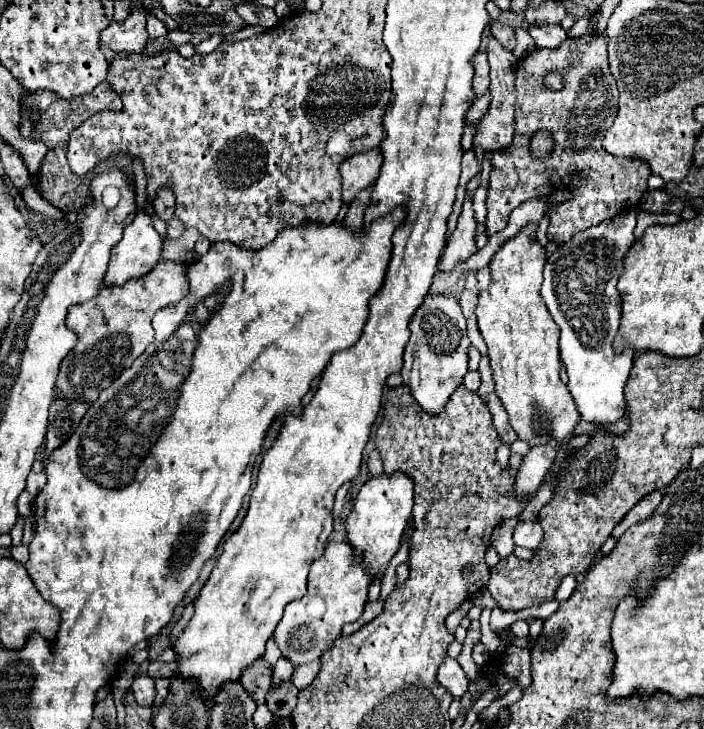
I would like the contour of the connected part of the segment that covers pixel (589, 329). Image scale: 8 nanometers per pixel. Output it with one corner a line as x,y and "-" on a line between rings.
640,207
632,211
624,211
616,215
610,221
604,221
600,225
588,227
580,233
576,233
564,247
558,247
546,261
544,267
544,283
542,283
542,299
554,317
554,321
560,327
560,359
568,371
568,391
576,401
578,413
582,421
594,421
594,423
616,423
626,415
626,399
624,399
624,387
628,381
628,373
632,369
632,351
624,351
622,355
616,355
612,351
612,341
620,325
620,295
616,291
616,281
620,275
620,263
626,251
630,249
634,241
634,227
638,219

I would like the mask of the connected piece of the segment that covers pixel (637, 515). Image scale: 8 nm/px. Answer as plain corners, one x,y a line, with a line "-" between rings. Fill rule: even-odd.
652,491
652,493
648,493
638,505
634,505
634,507
626,513
626,517
622,519
622,523
616,525
616,529
612,531
612,535
614,535
614,537
622,537
624,531
630,529
632,525
642,523
644,519
650,519
652,513
656,511
656,507
658,507
660,503
662,503
662,493
660,493
660,491

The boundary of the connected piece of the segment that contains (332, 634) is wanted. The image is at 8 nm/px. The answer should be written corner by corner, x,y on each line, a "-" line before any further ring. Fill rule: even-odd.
348,541
328,543
324,555
310,567
308,593
286,605
284,617
276,627
274,635
282,655
294,665
318,659
340,637
342,625
354,623
354,619
362,615
370,583
372,573
362,561
358,563
358,557

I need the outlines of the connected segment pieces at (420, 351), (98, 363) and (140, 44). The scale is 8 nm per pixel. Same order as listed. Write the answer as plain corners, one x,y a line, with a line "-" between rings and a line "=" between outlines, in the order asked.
428,295
416,315
410,319
408,327
412,335
404,349
404,367
400,375
420,407
426,413
438,415
468,373
470,339
466,333
466,319
454,297
=
160,261
148,275
140,279
130,279
122,287
102,287
102,291
86,303
74,305
68,309
66,325
78,335
78,343
60,363
56,379
56,397
68,401
86,401
94,403
102,389
124,369
132,365
136,357
152,343
152,317
158,309
178,303
188,293
186,265
=
136,7
122,23
110,23
102,31
102,43
108,45
114,53
142,53
148,41
146,33
146,11

